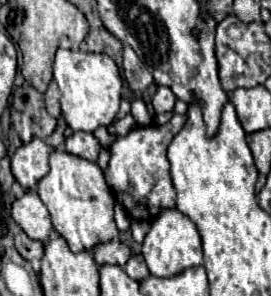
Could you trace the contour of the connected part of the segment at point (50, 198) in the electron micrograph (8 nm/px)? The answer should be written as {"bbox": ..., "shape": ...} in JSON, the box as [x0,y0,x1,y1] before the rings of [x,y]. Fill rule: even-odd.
{"bbox":[38,152,118,252],"shape":[[[52,152],[50,172],[38,182],[38,196],[52,216],[54,230],[68,242],[72,252],[90,252],[94,246],[118,238],[118,228],[114,224],[116,200],[96,162],[88,162],[68,152]]]}

